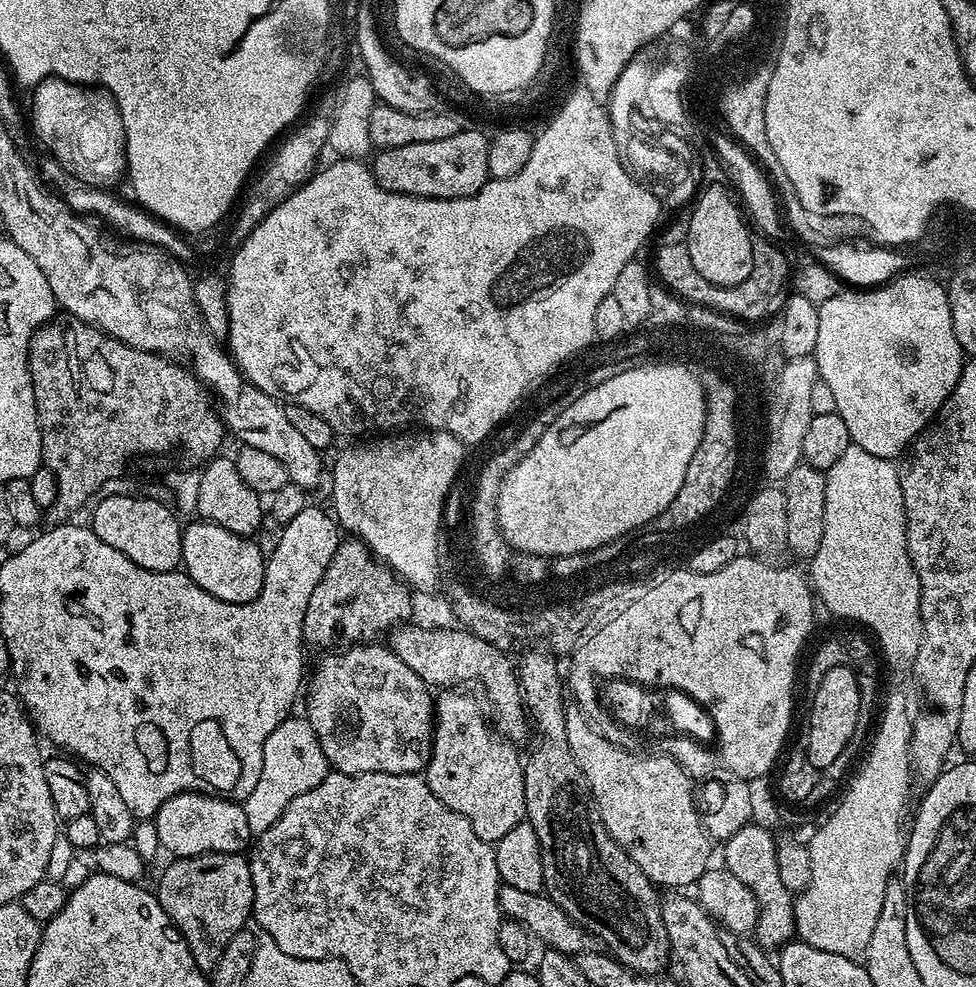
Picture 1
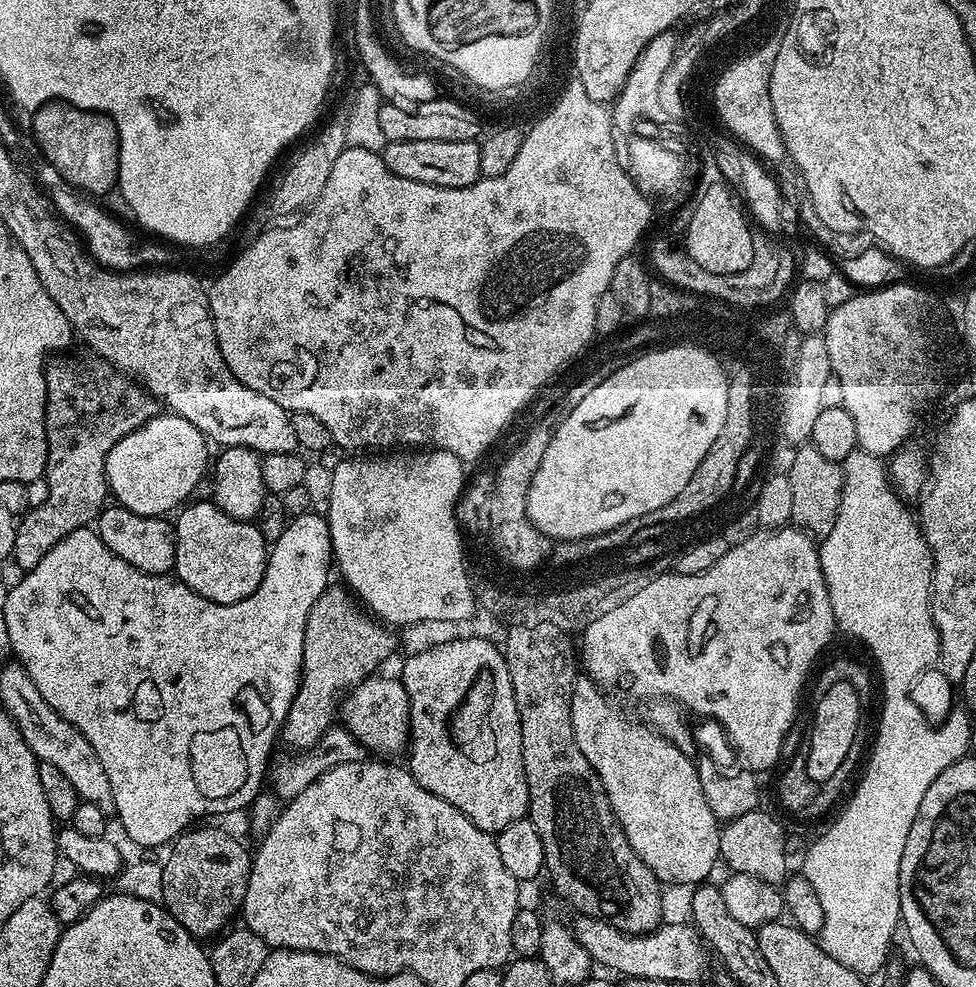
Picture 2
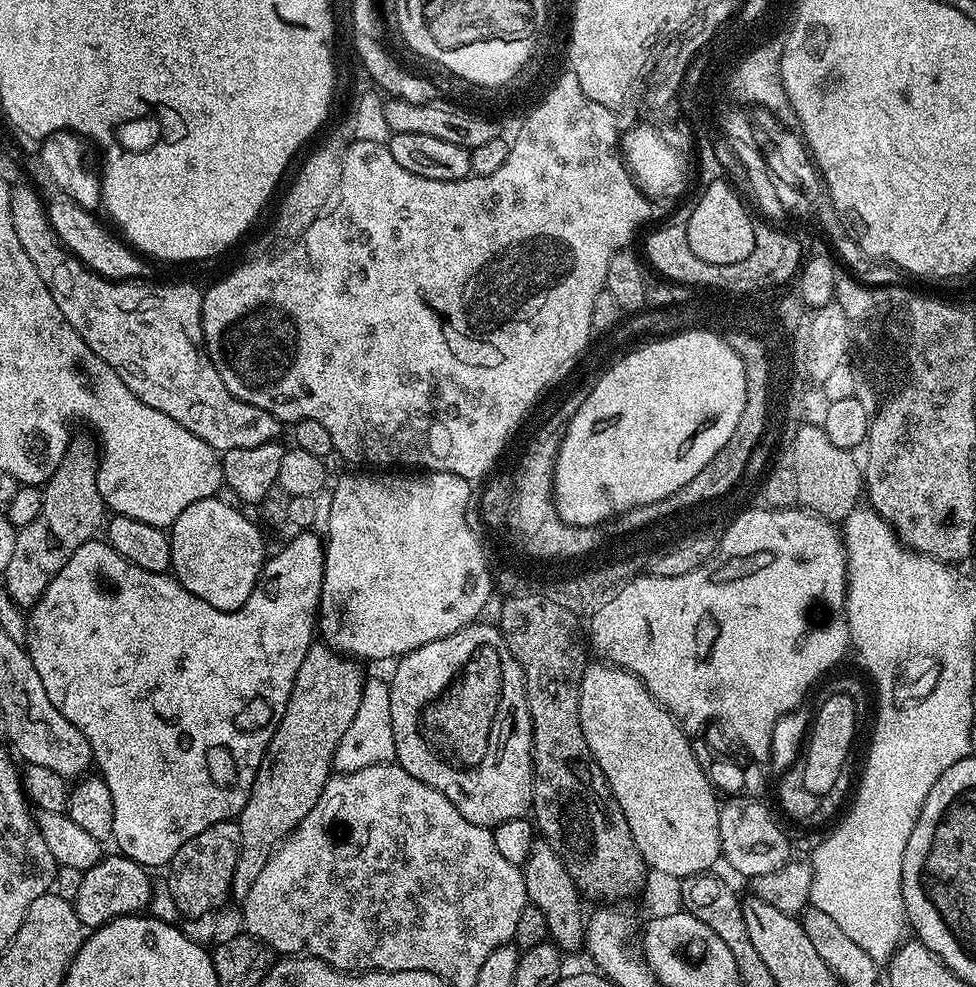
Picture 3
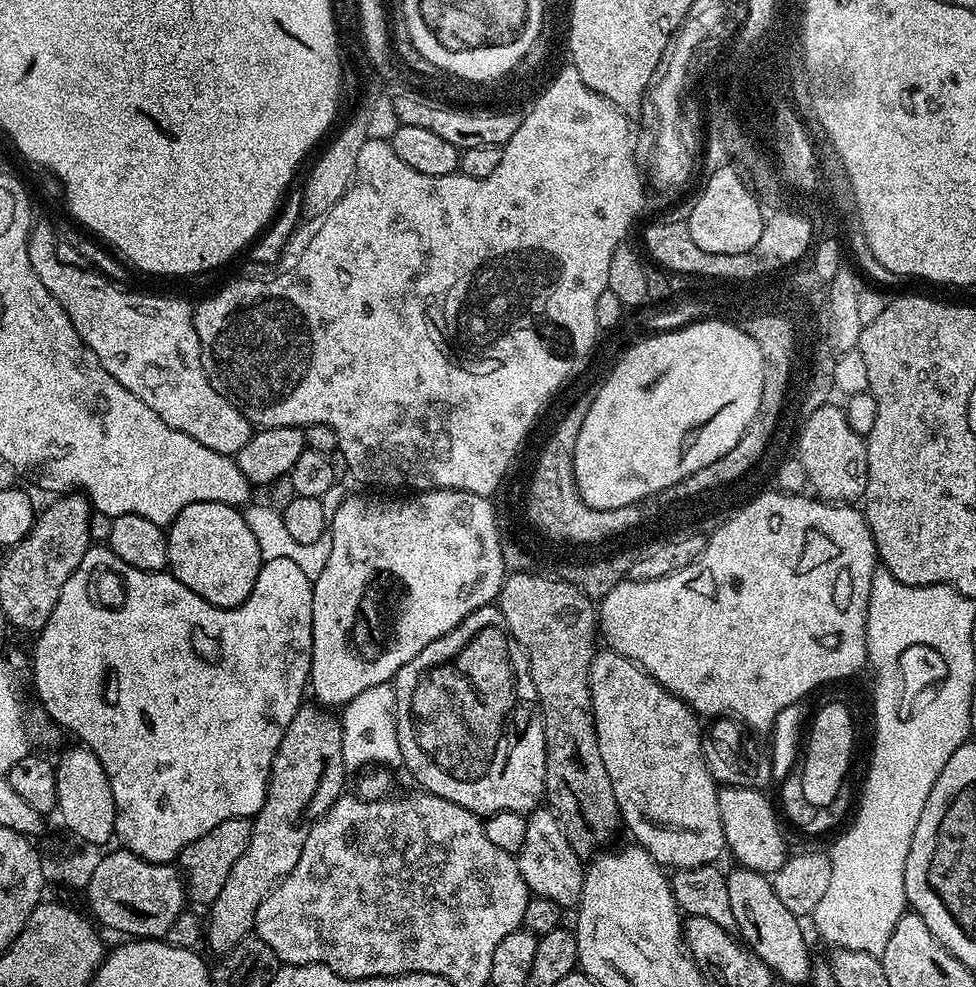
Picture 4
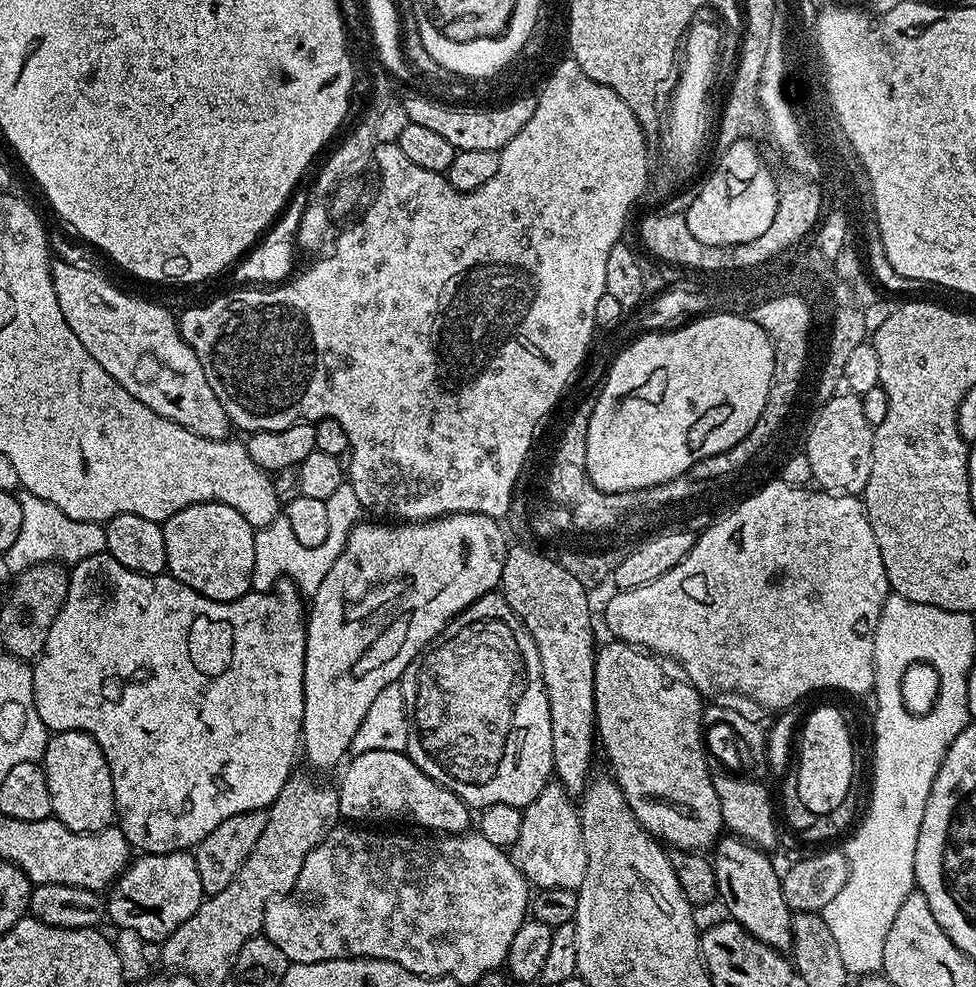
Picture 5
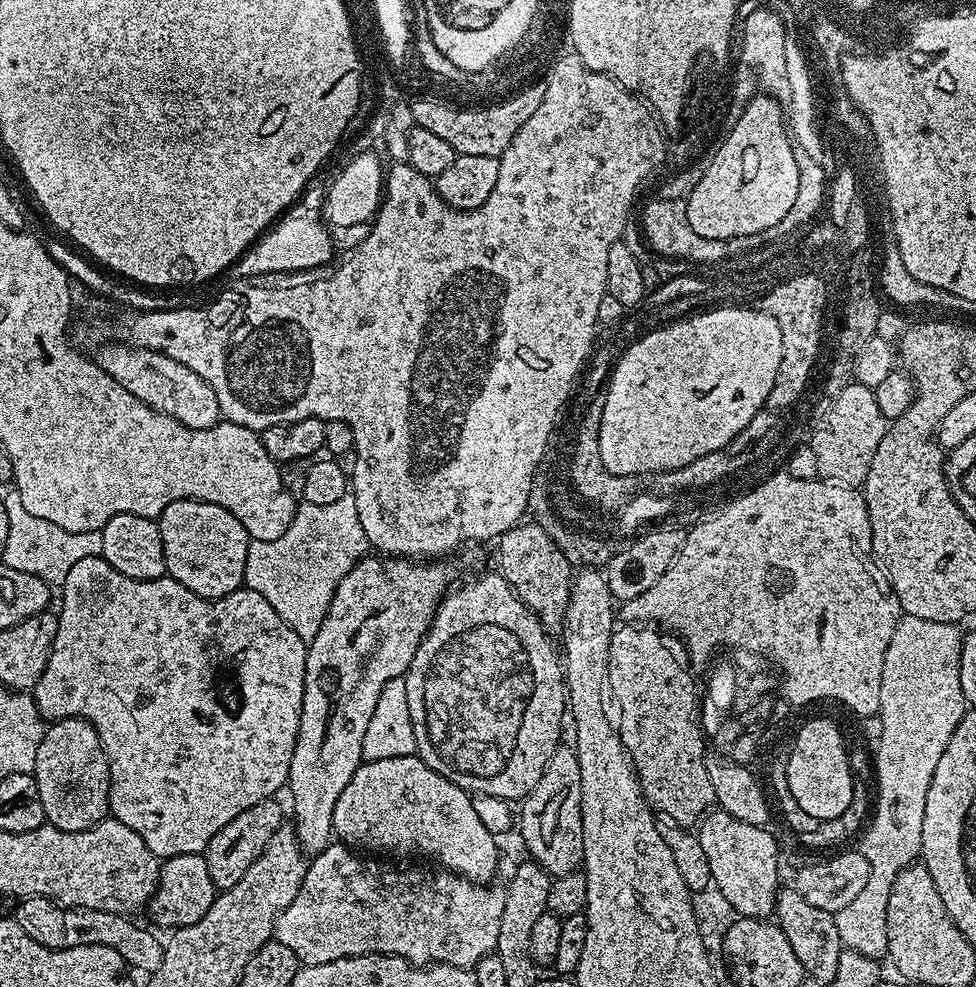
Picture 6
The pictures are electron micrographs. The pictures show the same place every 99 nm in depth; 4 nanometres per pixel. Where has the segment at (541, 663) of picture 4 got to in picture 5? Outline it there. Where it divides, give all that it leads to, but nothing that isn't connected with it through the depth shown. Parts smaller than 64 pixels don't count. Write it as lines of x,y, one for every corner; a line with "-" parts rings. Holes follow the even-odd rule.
509,547
498,591
504,601
514,610
521,624
534,638
534,646
538,650
542,682
546,690
546,698
550,706
550,730
552,731
552,766
555,779
570,794
583,793
590,783
588,771
592,768
592,751
598,748
596,731
596,699
594,698
594,670
596,656
591,653
588,631
588,612
585,608
583,593
578,578
574,578
569,570
560,566
543,551
535,552
532,548

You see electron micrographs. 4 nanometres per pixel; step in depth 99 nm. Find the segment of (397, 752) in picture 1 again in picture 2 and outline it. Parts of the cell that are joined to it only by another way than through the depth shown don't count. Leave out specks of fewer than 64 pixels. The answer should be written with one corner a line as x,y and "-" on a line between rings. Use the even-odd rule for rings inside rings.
373,674
345,695
338,708
343,727
361,749
377,752
377,757
392,758
395,752
403,753
410,744
408,731
408,695
399,679
385,674

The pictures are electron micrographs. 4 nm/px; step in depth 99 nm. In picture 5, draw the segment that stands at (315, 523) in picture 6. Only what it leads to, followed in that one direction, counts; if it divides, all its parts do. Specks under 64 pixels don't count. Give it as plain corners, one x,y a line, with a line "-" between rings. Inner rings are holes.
344,483
330,494
330,498
325,500
328,529
327,537
320,546
307,549
294,538
294,533
290,530
290,523
284,514
270,521
265,528
255,529
254,538
254,570
252,571
252,588
257,592
269,591
281,578
287,578
296,585
301,593
311,594
322,586
322,578
330,574
330,566
342,554
346,546
346,538
352,532
352,527
358,523
362,516
362,509
358,502
358,494
354,494
351,484

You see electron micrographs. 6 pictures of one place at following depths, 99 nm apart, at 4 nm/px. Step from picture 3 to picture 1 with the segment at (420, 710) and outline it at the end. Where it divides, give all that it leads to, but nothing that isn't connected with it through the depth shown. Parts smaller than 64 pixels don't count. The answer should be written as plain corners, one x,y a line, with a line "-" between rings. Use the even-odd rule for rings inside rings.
444,690
439,693
434,700
434,727
432,730
432,753
428,759
428,767
426,769
426,779
430,790
434,790
434,798
438,798
438,802
442,802
446,806
450,806
450,810
454,810
454,814
462,814
462,818
466,818
466,822
470,822
470,826
474,830
474,834
478,834
478,838
482,838
486,843
495,845
508,833
514,830
514,826
525,823
526,820
526,794
524,793
524,766
522,756
516,753
517,745
513,741
505,740
499,732
495,731
490,723
489,717
480,713
480,708
464,693
464,690

